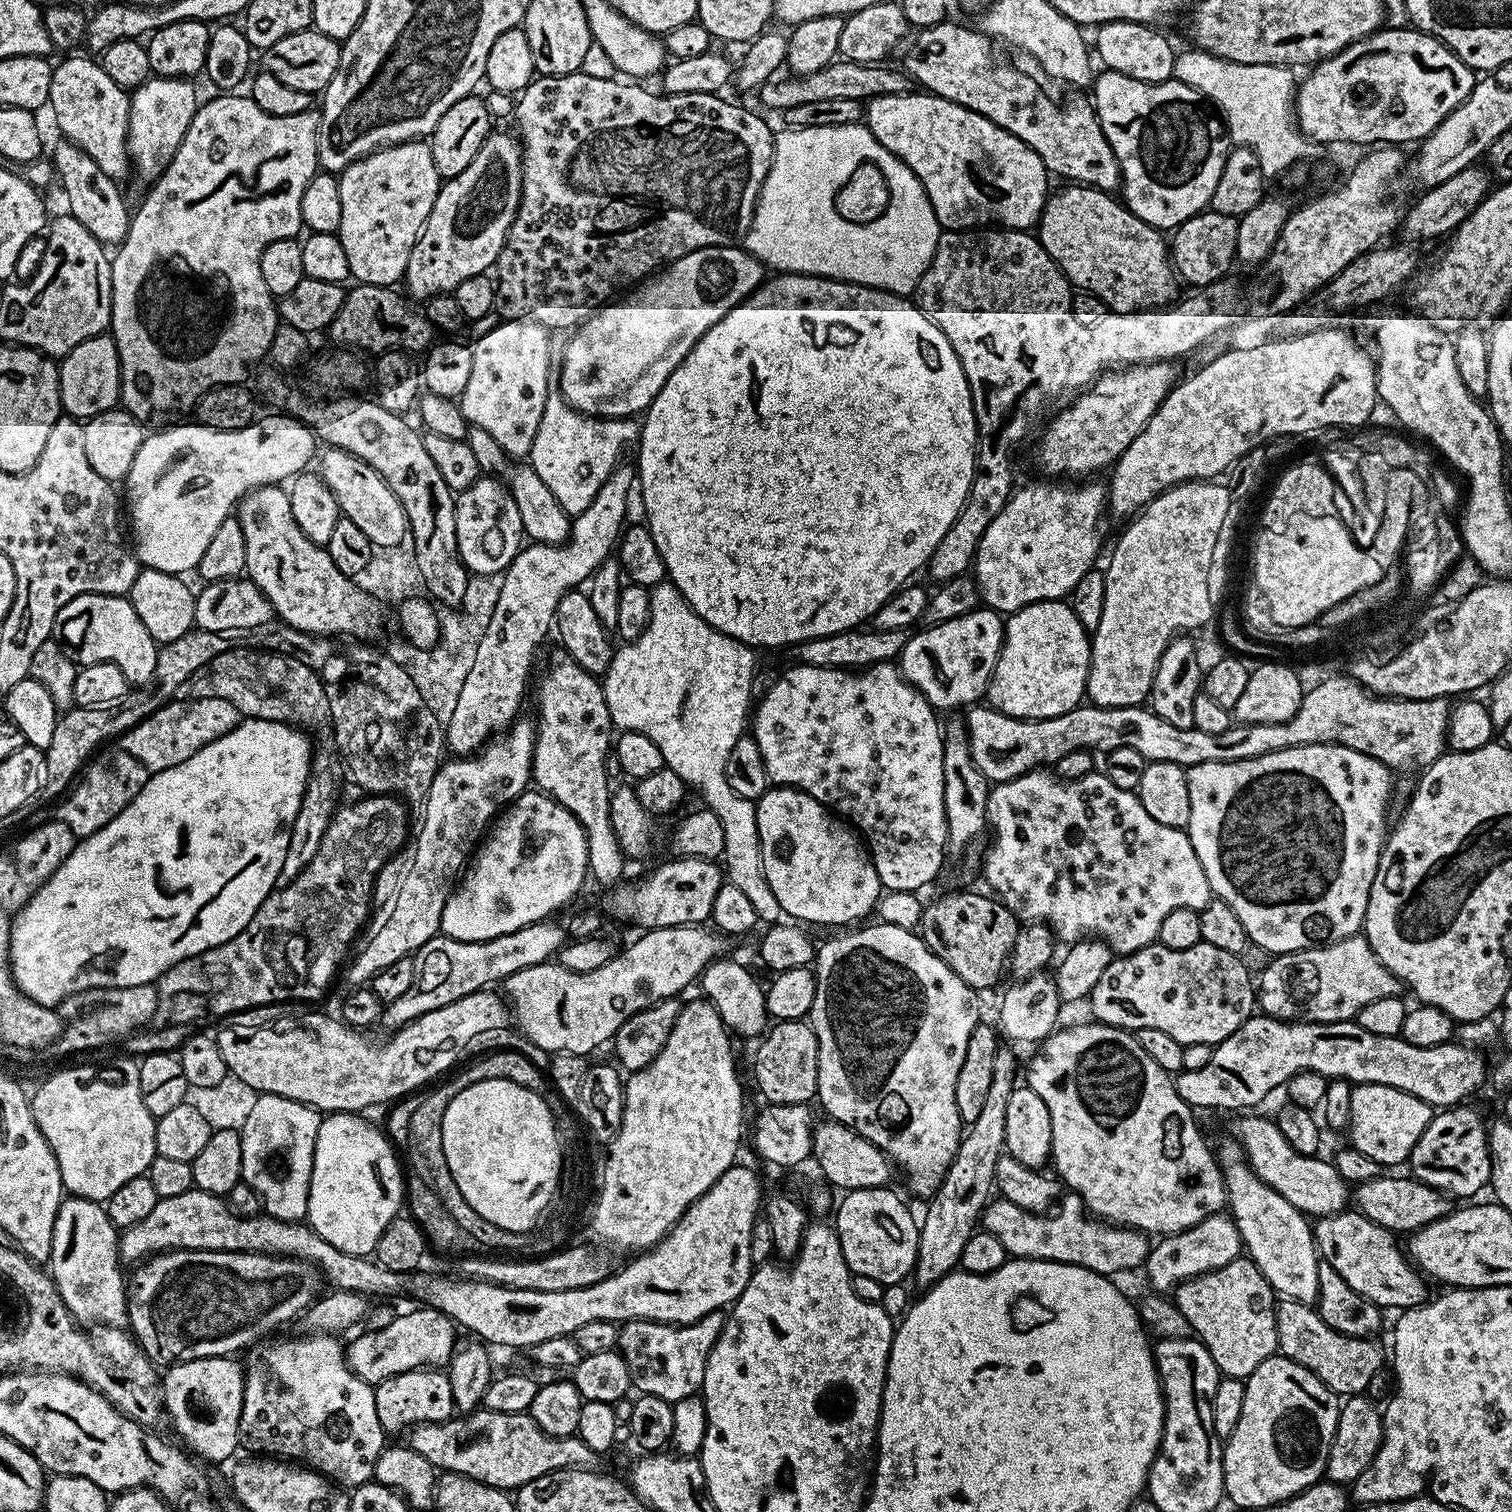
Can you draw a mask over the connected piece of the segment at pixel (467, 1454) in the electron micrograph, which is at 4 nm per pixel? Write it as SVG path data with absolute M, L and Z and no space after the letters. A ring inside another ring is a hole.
M481 1407L479 1410L461 1415L459 1418L445 1420L442 1424L419 1425L411 1436L411 1440L408 1440L409 1447L418 1450L418 1454L422 1454L422 1458L426 1458L426 1462L433 1464L441 1473L457 1472L466 1478L501 1490L521 1488L526 1482L534 1482L534 1478L542 1478L546 1474L563 1468L592 1470L597 1467L598 1454L594 1450L590 1450L590 1446L586 1446L586 1442L582 1442L579 1436L548 1436L534 1423L527 1412L502 1414Z

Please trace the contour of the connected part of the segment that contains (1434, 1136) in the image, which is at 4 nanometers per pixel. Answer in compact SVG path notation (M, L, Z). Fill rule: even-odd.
M1453 1106L1437 1111L1410 1157L1411 1175L1449 1197L1472 1196L1489 1187L1492 1159L1488 1149L1489 1125L1472 1108Z

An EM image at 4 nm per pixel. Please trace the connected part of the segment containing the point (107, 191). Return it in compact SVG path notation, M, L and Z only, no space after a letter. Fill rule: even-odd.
M60 142L50 153L50 159L55 179L58 184L60 180L61 186L64 187L64 196L68 199L67 211L70 215L82 222L82 226L86 226L86 230L90 230L90 234L94 234L100 244L123 244L130 223L130 208L124 205L124 196L120 193L121 185L102 174L98 162L94 162L94 158L90 158L90 154L86 154L76 144Z

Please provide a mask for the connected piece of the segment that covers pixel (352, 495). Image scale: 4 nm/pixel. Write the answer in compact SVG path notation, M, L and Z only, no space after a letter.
M325 447L318 456L318 474L323 478L334 494L341 513L359 526L362 534L370 538L375 547L392 547L402 543L409 535L408 519L402 510L402 502L386 486L382 477L367 462L344 452L340 448Z

